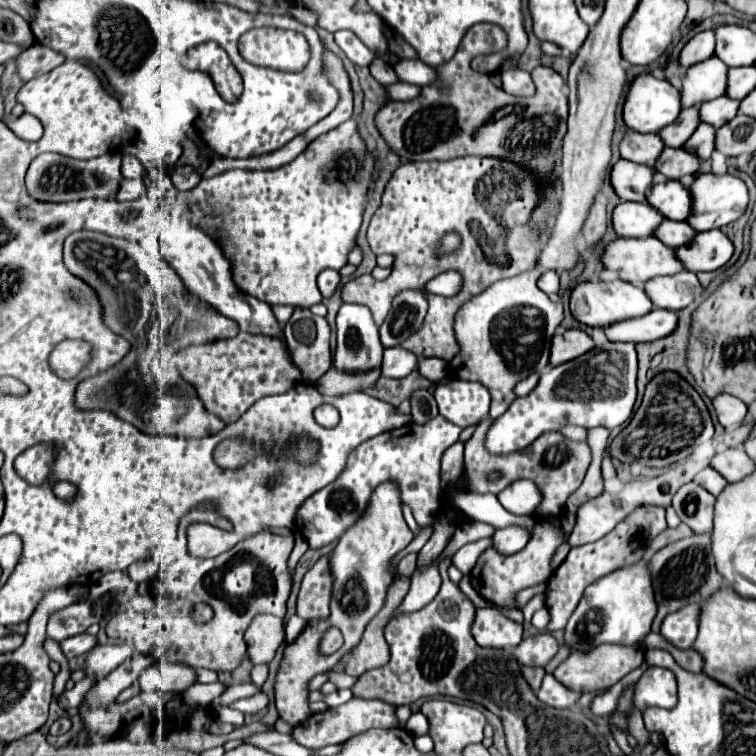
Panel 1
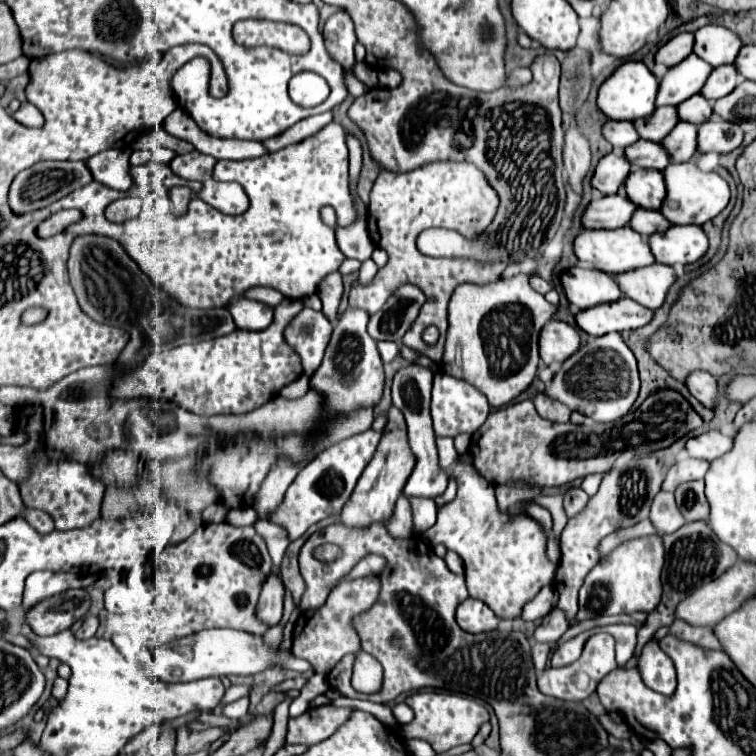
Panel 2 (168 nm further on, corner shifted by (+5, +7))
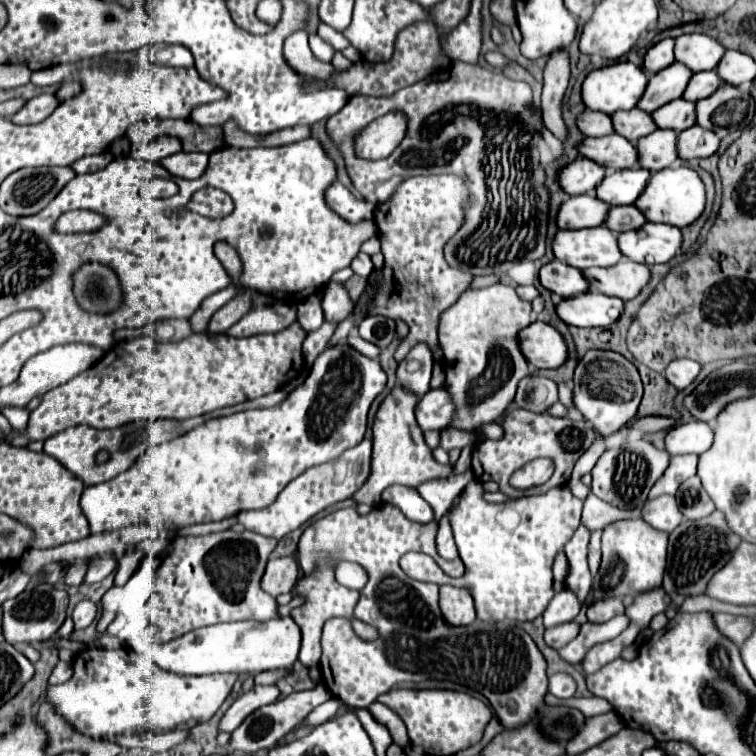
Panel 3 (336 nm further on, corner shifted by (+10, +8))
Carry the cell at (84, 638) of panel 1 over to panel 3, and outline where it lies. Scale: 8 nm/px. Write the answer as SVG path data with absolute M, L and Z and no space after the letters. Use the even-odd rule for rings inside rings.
M82 600L76 604L74 612L72 612L72 618L74 618L74 628L76 630L82 630L86 626L90 626L94 622L98 614L98 606L92 602L92 600Z

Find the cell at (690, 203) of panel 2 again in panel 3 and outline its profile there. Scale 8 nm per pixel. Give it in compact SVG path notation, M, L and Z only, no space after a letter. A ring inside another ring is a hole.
M664 168L660 172L652 174L652 180L648 180L648 188L644 190L644 196L636 200L636 208L644 212L648 222L662 222L662 224L672 224L676 228L684 228L692 224L704 210L706 194L704 194L704 184L700 176L692 168Z

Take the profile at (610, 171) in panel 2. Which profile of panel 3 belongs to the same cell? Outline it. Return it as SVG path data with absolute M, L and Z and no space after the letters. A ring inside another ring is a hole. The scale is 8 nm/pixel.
M576 158L558 172L556 182L566 194L578 196L578 194L592 194L596 186L602 182L602 178L604 168L600 164L594 164L592 160L586 158Z

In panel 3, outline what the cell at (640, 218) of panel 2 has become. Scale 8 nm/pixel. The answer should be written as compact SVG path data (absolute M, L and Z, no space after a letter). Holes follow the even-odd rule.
M612 206L608 212L608 220L604 220L604 224L616 234L626 230L636 230L644 222L646 222L644 214L634 206Z

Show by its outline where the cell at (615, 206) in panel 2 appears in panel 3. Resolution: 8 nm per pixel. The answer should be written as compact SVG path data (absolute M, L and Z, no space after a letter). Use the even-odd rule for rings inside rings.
M594 194L570 196L560 204L556 214L556 226L560 230L578 230L602 226L608 214L608 204L598 200Z

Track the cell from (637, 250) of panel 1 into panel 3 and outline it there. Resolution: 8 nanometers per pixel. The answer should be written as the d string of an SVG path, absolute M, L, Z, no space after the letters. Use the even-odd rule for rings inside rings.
M606 226L582 230L558 230L552 240L554 256L578 270L590 266L614 266L622 260L616 234Z

